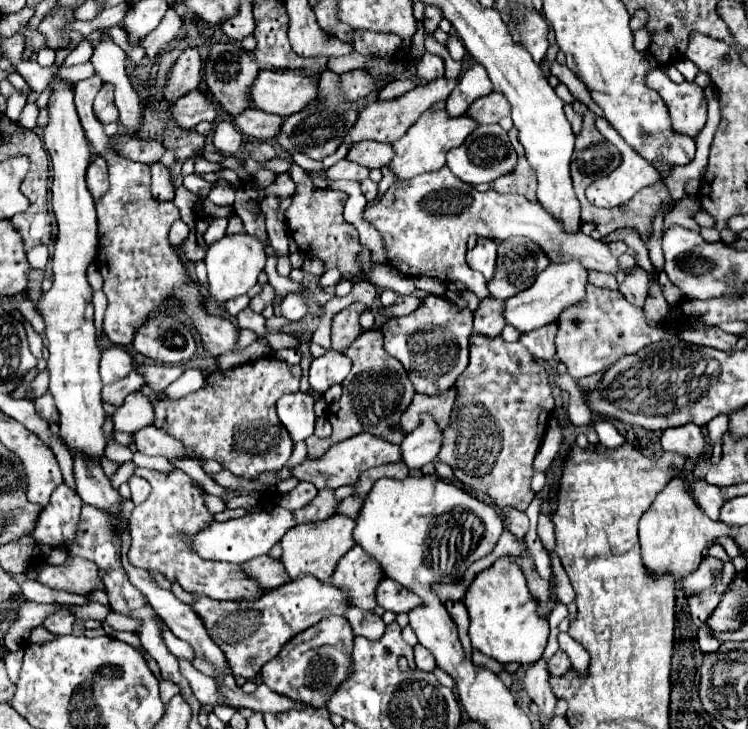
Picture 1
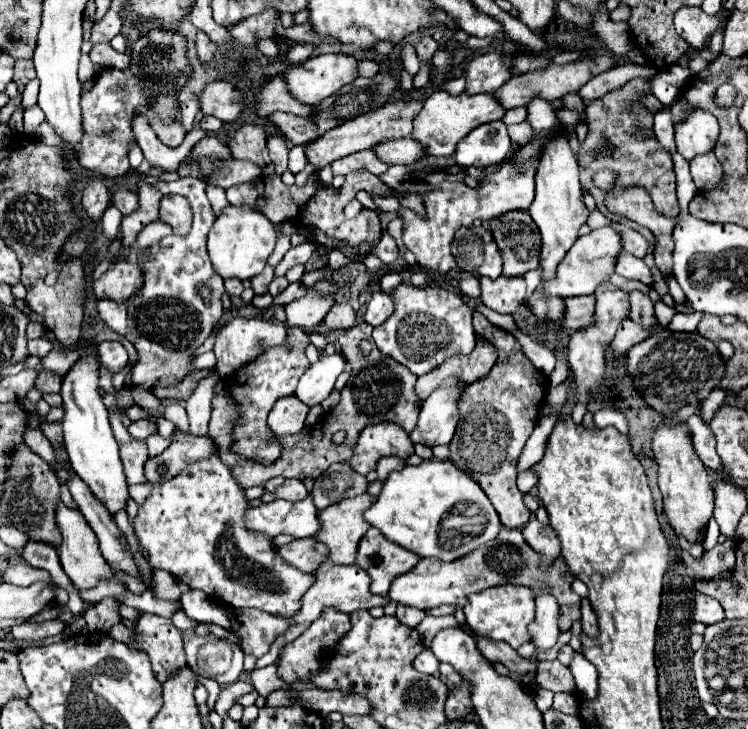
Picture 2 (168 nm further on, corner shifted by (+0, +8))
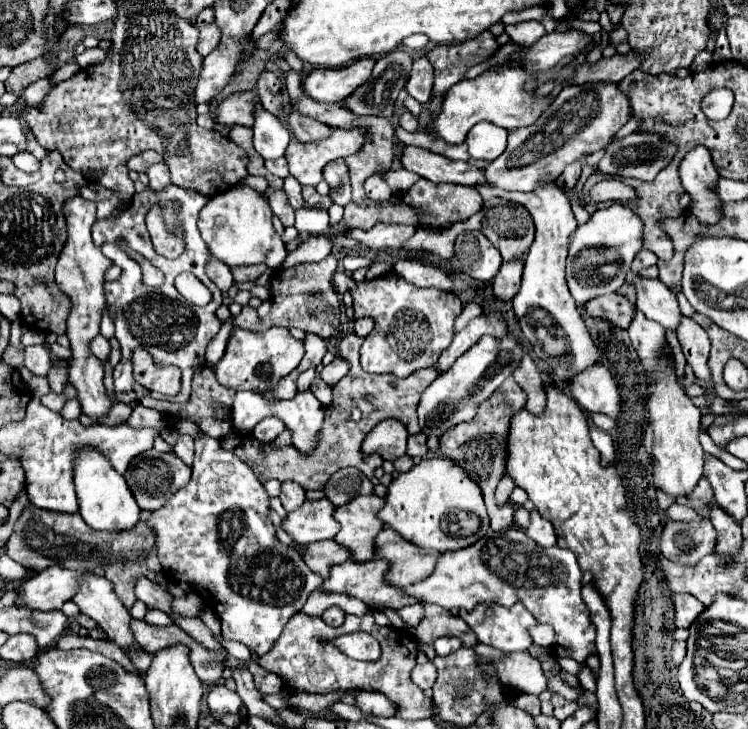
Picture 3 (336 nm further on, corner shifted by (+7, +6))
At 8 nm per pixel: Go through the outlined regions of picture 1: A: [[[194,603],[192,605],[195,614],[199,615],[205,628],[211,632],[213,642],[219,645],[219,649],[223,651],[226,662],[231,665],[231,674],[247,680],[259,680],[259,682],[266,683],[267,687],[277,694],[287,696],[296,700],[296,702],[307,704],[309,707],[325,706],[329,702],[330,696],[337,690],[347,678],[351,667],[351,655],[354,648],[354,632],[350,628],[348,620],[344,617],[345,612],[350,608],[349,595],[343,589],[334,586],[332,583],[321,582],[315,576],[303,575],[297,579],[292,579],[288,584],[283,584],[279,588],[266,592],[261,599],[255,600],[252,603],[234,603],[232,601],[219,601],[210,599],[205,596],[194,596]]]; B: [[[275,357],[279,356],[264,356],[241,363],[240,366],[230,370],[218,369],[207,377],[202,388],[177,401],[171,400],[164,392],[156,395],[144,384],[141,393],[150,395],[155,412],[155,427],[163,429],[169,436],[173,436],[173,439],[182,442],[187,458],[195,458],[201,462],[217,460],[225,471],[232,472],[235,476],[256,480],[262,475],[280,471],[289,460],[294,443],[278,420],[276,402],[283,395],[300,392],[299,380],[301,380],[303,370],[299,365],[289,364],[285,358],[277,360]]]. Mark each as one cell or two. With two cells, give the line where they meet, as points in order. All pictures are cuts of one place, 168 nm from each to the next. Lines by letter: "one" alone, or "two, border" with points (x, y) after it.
A: two, border (343, 616), (332, 615), (324, 617), (319, 622), (296, 633), (261, 668), (258, 678)
B: one

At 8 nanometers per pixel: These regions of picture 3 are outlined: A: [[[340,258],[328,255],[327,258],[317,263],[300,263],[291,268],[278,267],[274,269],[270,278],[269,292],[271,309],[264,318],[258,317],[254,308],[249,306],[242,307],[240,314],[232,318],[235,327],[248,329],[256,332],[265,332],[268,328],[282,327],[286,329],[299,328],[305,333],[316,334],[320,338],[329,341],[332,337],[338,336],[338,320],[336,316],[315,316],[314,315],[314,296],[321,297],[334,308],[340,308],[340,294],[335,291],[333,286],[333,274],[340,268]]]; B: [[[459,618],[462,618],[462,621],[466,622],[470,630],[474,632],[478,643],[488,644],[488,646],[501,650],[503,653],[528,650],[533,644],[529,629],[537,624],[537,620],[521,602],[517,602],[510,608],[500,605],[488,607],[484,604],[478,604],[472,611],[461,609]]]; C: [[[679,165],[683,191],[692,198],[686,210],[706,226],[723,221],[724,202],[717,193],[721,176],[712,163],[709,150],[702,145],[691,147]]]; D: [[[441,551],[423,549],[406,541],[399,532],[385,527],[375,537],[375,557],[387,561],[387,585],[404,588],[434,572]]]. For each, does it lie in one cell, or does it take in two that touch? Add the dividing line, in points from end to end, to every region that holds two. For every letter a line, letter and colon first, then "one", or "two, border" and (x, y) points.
A: one
B: one
C: one
D: one

